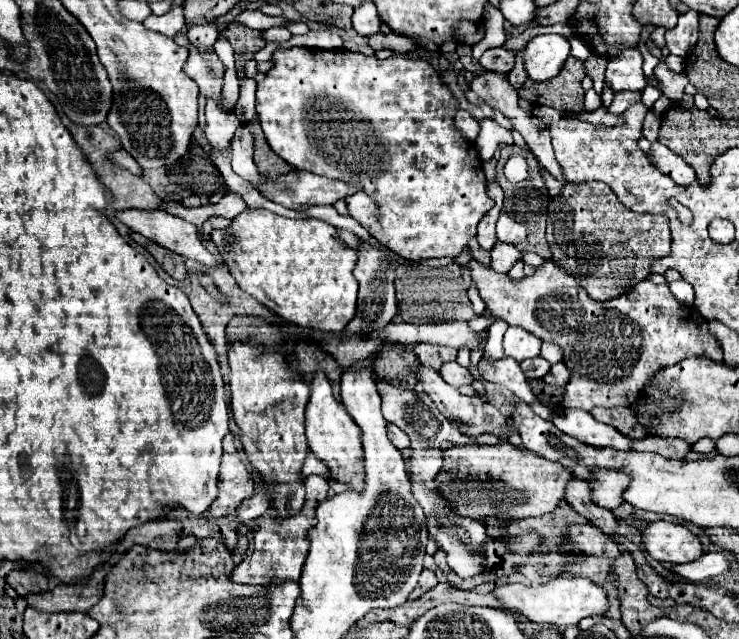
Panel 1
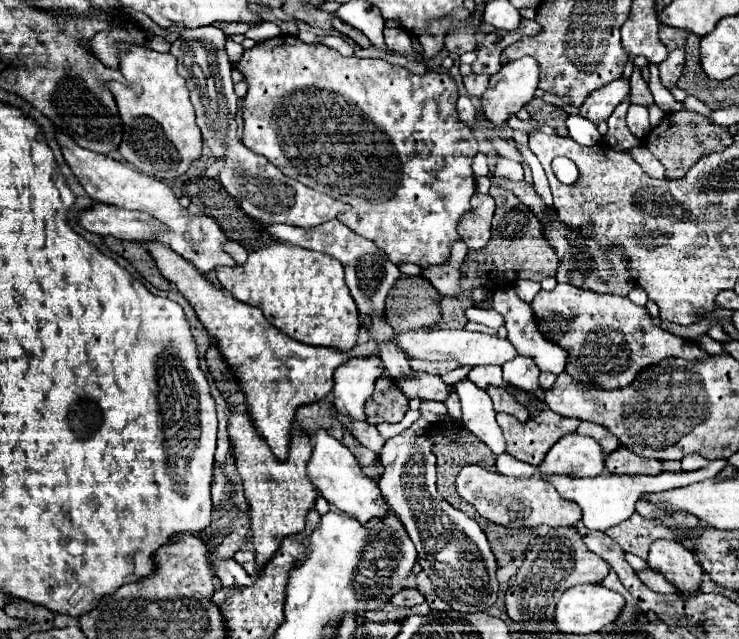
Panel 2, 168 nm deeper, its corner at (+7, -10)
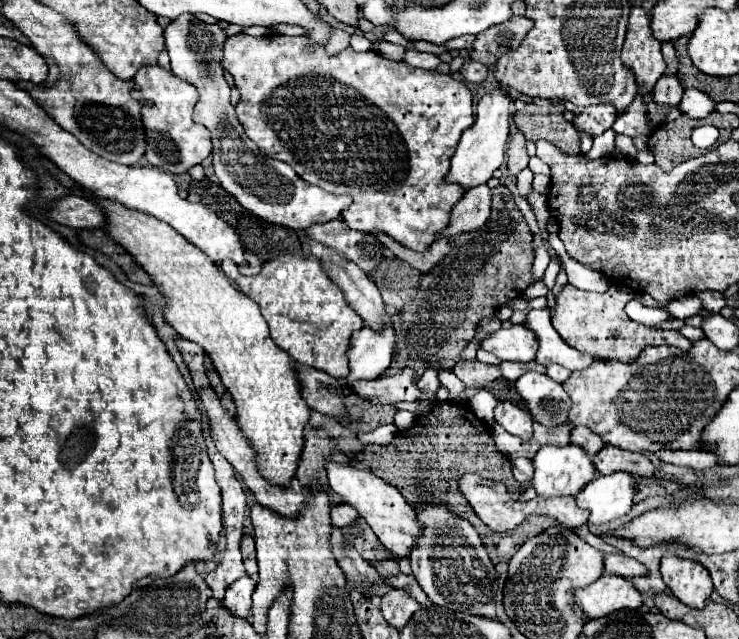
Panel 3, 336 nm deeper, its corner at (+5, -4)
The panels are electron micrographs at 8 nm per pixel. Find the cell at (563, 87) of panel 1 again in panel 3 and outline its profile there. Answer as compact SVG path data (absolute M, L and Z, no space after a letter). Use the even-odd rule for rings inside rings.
M527 103L523 110L515 112L513 122L525 134L525 138L545 138L559 148L567 148L565 144L569 144L571 154L579 152L579 132L563 118L563 114L545 114L545 106Z

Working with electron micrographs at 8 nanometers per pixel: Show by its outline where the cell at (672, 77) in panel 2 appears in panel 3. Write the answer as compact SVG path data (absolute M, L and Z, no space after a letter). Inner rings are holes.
M663 74L657 84L653 86L653 100L659 104L669 104L669 106L677 106L681 102L683 96L683 86L677 78L677 74Z

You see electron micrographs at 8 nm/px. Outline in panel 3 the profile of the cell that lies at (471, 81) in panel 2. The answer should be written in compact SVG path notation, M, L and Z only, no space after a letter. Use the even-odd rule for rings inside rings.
M467 60L459 72L471 84L481 84L487 78L487 66L481 62L475 62L475 60Z

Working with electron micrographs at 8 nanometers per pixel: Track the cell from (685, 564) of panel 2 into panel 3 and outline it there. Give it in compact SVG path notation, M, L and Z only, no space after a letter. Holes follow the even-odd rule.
M665 554L661 558L661 576L673 596L691 608L703 608L713 592L709 572L695 560Z

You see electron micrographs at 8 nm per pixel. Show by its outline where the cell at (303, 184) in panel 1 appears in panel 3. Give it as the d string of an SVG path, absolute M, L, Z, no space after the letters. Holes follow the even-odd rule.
M183 14L165 28L165 46L171 58L171 70L177 78L191 82L199 90L199 102L195 104L195 118L211 132L213 142L213 168L219 184L237 198L237 202L255 216L279 224L285 228L301 230L317 222L329 222L339 218L351 204L351 196L335 196L301 180L293 168L285 162L267 158L245 134L235 106L231 104L231 88L225 80L225 68L221 66L223 44L227 34L217 24L205 24L195 16Z

